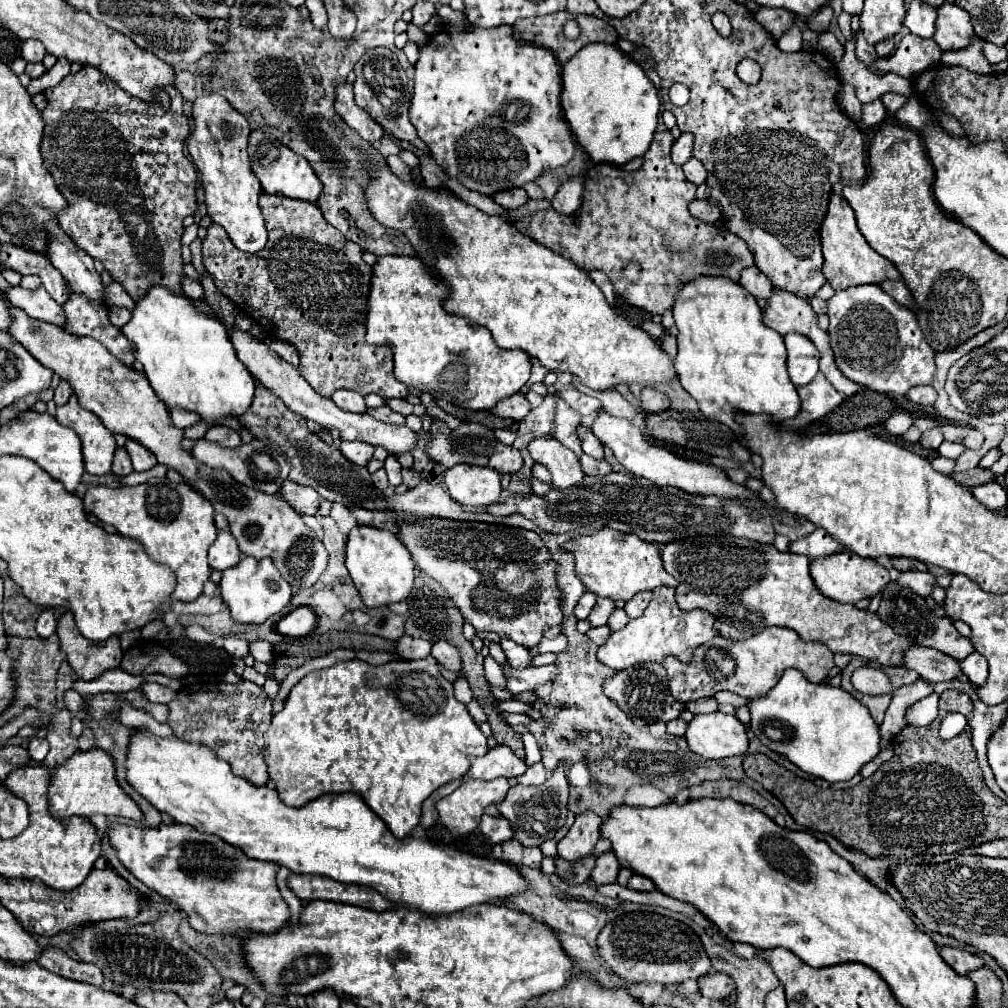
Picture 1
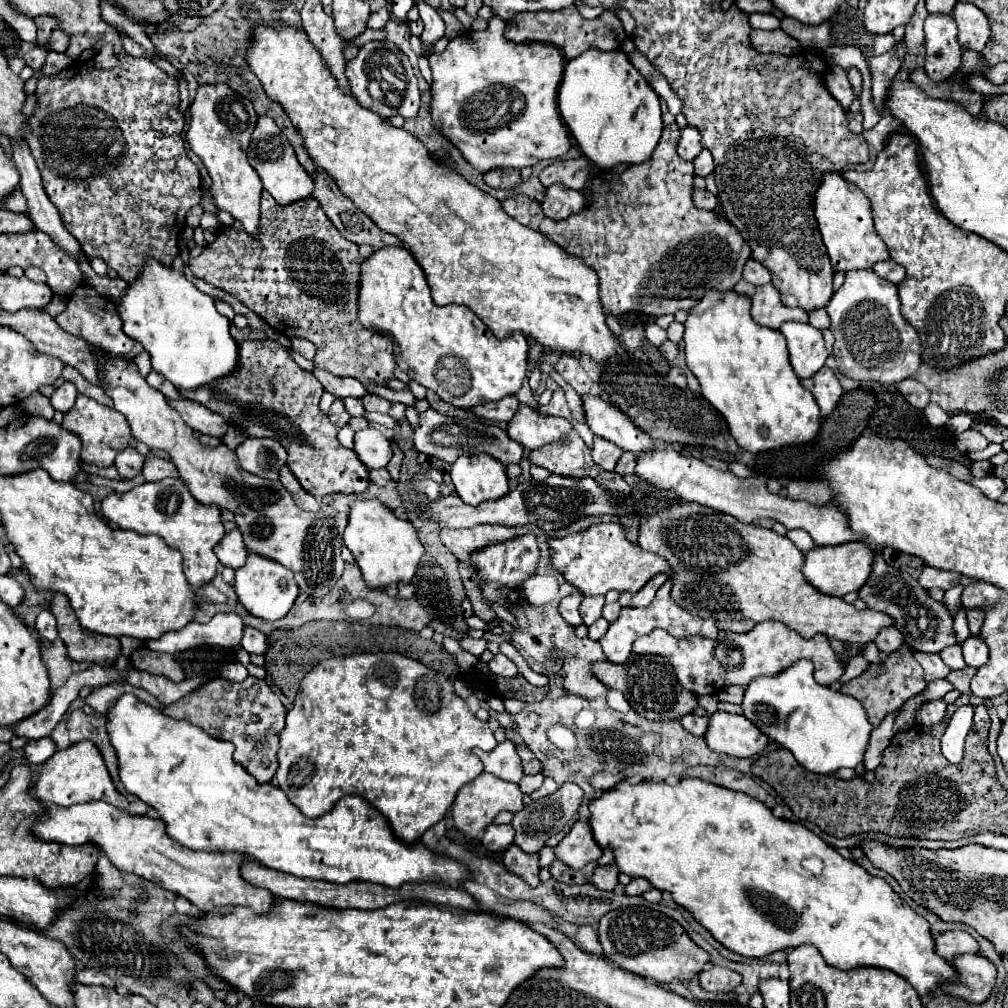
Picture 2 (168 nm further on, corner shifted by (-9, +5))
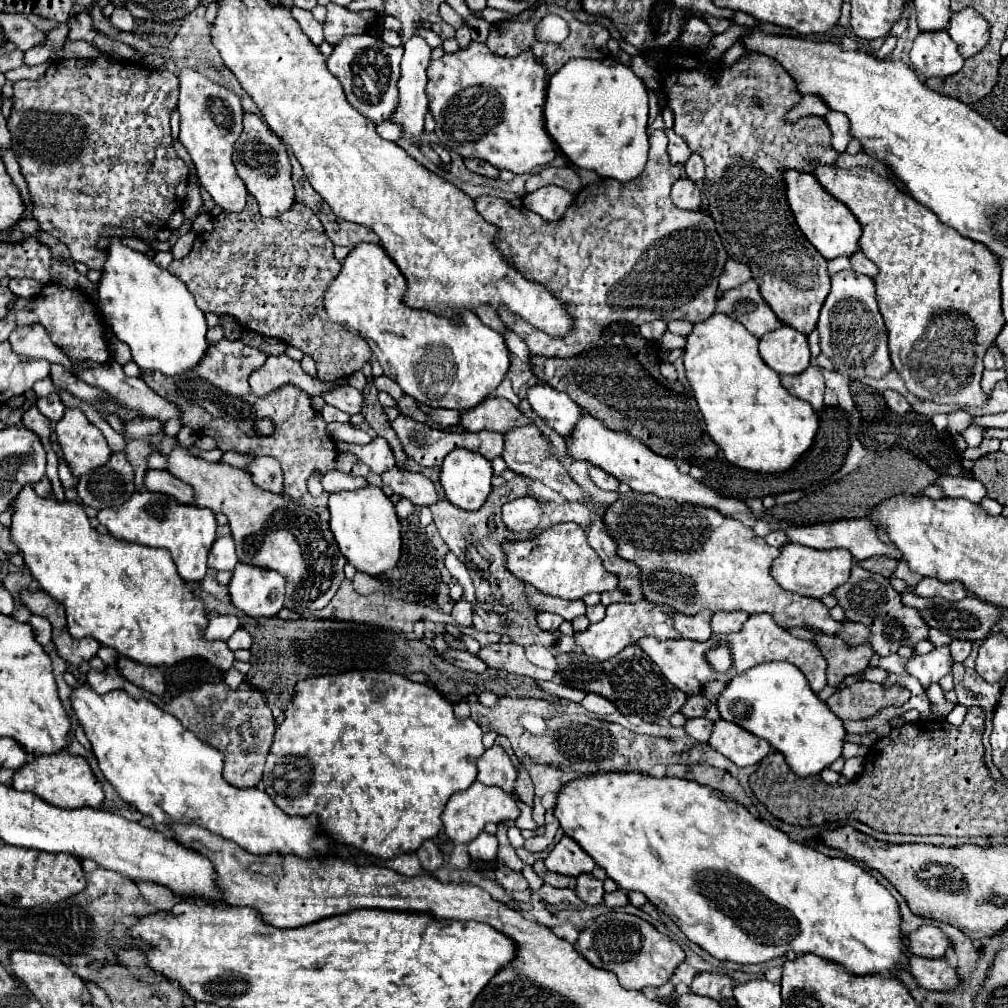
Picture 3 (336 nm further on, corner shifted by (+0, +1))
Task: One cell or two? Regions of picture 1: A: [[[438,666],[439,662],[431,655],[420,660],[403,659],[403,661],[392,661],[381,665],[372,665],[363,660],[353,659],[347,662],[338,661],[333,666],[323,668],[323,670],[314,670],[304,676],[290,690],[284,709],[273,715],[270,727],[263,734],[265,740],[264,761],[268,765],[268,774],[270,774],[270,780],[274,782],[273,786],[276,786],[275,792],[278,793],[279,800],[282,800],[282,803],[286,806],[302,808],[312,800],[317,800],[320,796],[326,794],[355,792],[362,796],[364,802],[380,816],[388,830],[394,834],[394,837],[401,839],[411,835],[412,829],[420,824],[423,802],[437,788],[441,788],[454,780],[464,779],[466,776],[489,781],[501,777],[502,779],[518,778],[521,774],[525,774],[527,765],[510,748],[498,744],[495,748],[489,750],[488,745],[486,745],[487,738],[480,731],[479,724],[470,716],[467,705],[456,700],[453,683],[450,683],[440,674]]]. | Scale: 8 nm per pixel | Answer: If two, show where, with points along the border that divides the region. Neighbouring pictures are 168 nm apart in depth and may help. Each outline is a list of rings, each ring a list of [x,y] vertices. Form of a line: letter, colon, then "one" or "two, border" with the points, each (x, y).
A: two, border (488, 748), (482, 755), (473, 756), (470, 759), (467, 775)

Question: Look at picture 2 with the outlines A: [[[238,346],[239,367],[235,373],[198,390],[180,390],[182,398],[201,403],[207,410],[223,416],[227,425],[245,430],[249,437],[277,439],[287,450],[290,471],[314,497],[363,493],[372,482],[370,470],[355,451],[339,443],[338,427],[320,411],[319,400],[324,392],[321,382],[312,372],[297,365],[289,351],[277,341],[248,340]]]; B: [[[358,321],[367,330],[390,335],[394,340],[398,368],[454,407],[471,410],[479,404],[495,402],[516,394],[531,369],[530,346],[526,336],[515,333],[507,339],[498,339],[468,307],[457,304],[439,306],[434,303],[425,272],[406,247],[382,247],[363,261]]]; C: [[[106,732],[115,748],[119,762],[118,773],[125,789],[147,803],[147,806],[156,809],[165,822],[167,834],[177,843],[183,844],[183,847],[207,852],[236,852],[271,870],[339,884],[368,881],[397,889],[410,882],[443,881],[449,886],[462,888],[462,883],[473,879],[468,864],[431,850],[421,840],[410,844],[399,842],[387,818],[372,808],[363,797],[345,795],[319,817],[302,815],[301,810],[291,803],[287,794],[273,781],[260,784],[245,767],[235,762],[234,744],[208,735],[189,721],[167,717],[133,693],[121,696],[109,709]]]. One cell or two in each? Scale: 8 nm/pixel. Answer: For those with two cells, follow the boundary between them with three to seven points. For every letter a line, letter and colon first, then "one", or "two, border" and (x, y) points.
A: one
B: one
C: one

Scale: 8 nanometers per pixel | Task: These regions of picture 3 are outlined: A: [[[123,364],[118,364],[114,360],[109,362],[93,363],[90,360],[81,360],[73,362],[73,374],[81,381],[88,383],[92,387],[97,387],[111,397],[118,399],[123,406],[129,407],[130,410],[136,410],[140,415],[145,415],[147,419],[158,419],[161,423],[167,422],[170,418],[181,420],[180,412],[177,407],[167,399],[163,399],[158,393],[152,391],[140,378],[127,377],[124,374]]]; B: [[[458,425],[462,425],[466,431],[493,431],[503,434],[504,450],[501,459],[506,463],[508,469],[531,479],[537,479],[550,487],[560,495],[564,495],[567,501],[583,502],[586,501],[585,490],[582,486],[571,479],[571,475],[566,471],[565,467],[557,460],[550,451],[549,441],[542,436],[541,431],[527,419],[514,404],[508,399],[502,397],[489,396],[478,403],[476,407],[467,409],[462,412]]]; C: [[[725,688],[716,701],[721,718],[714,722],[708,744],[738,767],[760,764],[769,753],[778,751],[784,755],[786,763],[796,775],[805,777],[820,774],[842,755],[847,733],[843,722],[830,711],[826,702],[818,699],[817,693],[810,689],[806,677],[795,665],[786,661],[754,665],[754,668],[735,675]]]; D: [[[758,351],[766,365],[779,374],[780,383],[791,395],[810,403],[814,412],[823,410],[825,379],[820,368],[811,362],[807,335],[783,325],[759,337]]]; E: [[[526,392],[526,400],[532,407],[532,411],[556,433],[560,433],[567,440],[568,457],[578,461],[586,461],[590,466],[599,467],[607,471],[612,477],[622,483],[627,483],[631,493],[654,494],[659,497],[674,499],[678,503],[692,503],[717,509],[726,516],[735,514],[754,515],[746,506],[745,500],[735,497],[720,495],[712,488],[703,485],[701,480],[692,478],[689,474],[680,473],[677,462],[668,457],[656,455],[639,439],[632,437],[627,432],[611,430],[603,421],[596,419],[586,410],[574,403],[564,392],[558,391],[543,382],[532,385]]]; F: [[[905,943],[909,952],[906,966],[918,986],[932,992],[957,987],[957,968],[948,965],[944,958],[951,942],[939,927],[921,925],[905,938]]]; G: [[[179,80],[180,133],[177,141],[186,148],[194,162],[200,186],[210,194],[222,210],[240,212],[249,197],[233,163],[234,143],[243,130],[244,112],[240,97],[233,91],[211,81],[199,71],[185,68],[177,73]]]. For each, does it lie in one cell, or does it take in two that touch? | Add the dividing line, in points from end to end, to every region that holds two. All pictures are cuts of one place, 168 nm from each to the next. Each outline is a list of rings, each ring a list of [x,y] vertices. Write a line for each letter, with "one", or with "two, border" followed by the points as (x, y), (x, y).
A: one
B: two, border (531, 423), (512, 427), (503, 434)
C: two, border (720, 718), (735, 722), (763, 738), (774, 750)
D: two, border (811, 362), (798, 374), (779, 374)
E: two, border (583, 410), (576, 424), (566, 438)
F: two, border (909, 954), (912, 953), (928, 958), (943, 957)
G: one

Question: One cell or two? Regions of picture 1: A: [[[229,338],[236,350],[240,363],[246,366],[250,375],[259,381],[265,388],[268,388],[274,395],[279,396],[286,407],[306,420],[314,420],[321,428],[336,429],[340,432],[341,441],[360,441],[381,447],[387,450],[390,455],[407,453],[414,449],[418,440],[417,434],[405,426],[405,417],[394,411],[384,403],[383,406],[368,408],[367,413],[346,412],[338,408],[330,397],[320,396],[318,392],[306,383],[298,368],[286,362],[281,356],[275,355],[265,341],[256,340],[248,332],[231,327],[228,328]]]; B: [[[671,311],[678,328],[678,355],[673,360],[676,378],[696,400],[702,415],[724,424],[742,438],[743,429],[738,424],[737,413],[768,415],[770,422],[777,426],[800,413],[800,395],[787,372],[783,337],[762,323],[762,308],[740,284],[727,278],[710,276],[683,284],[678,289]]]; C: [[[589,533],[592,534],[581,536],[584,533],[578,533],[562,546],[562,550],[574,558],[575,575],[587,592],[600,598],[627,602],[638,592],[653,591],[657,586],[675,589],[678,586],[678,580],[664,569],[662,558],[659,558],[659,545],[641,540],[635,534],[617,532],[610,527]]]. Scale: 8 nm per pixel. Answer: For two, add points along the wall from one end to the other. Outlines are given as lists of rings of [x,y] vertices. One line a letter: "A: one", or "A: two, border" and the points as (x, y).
A: two, border (366, 413), (387, 423), (404, 425)
B: one
C: one

